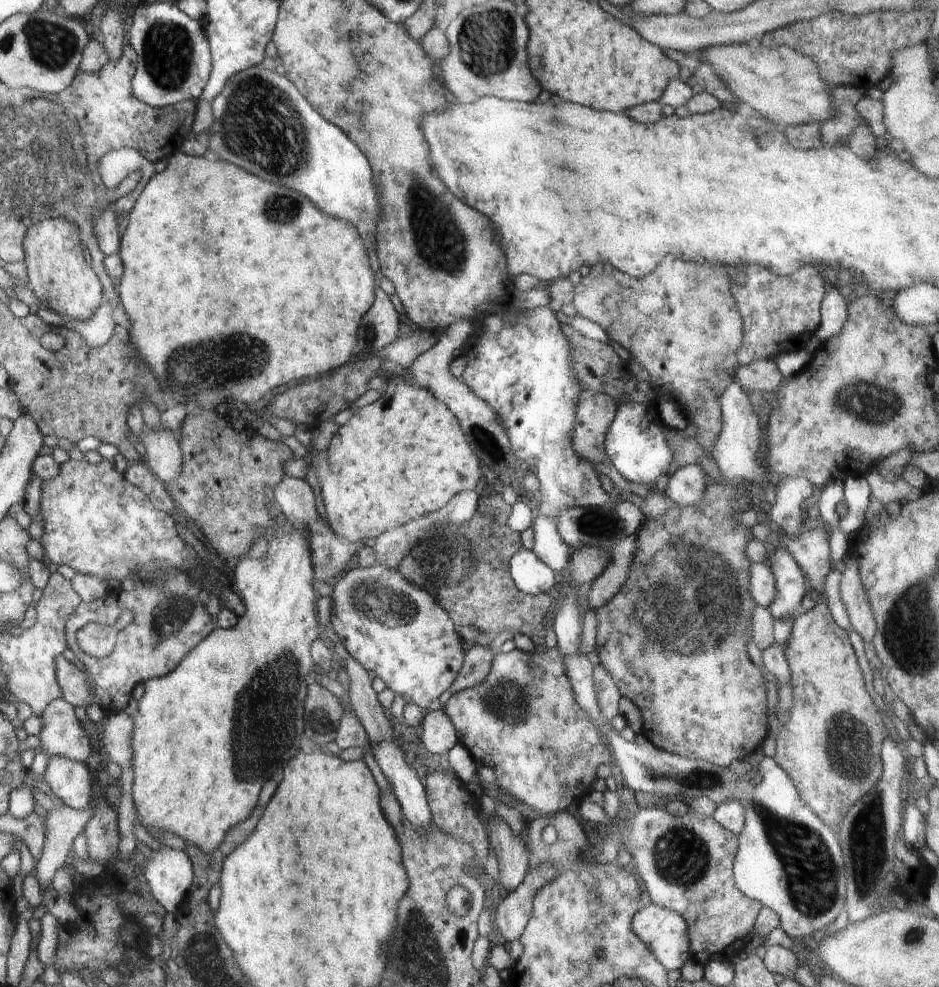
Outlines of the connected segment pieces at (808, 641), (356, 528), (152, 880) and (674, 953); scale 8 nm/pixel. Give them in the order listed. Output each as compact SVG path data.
M815 604L812 609L802 611L793 619L784 654L794 686L794 708L790 720L781 725L776 736L776 753L773 759L789 776L802 802L818 818L822 818L826 824L832 824L832 828L836 826L837 830L849 808L862 800L882 776L881 748L882 740L886 738L886 726L877 705L864 687L862 671L848 633L832 618L827 604Z
M406 377L389 378L386 386L378 390L380 398L374 404L368 404L354 412L352 418L336 432L328 448L330 474L320 478L320 496L324 500L324 508L330 520L327 523L340 538L357 544L361 542L356 540L376 538L378 534L420 518L426 512L430 514L432 510L440 510L458 492L474 490L483 476L482 464L478 464L479 458L468 446L456 416L446 408L444 402L436 400L428 390L414 386Z
M158 848L141 866L141 879L148 884L150 896L166 913L176 914L194 882L193 864L179 849Z
M651 903L642 906L634 914L631 922L634 934L654 953L660 964L670 970L680 970L690 957L690 938L686 921L673 910Z

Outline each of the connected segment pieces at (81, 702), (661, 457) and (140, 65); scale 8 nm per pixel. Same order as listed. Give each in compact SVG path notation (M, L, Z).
M63 655L57 656L57 681L61 684L63 699L73 704L76 708L88 707L92 704L94 696L91 683L85 672L73 662L68 661Z
M630 400L618 405L604 443L606 454L618 474L630 482L645 484L651 489L656 487L663 476L668 480L674 478L672 474L680 467L675 462L674 450L664 438L663 427L657 409L650 408L646 403L636 404Z
M138 3L130 11L127 34L126 41L137 51L137 68L132 89L138 100L152 108L169 109L183 100L194 98L198 101L201 98L210 78L212 57L207 32L198 19L186 15L176 4Z

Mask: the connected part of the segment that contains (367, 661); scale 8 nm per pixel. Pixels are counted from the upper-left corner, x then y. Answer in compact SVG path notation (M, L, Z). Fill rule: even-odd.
M373 564L369 567L355 567L352 570L347 570L342 576L337 578L333 582L333 594L332 599L332 616L330 616L330 626L332 630L338 635L338 638L342 641L344 648L348 650L348 654L362 665L362 668L374 672L378 678L382 679L382 682L386 684L387 688L390 689L396 695L404 696L406 701L410 701L412 704L420 706L424 712L435 711L442 709L440 705L440 696L448 689L454 680L458 678L460 667L464 662L465 651L462 648L463 639L458 634L453 620L448 618L448 614L444 612L444 608L424 590L420 590L418 586L408 582L402 574L400 574L399 568L388 568L386 564Z

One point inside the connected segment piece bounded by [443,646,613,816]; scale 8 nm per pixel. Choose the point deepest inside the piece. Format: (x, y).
(526, 703)

